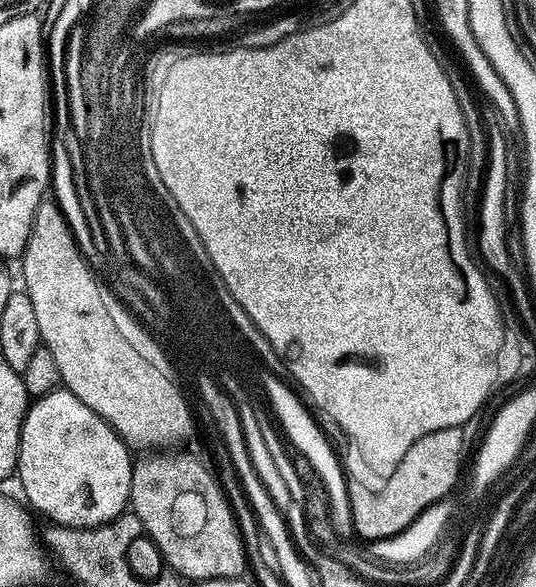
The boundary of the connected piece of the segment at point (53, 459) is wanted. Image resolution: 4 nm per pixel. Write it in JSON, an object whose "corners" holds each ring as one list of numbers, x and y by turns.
{"corners":[[60,386,28,407,17,481,27,495,26,503,48,516,52,525,96,528,124,515,131,498,132,467,132,453,121,437,66,388]]}

